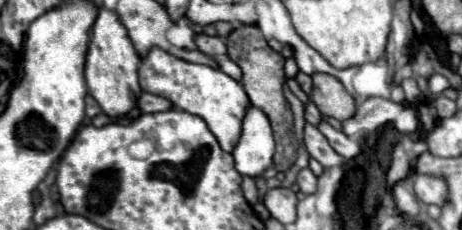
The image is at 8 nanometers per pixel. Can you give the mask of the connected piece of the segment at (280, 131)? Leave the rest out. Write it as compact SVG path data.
M231 37L231 41L227 41L227 51L229 57L241 67L243 71L243 87L245 93L249 95L251 103L259 109L263 109L263 113L269 117L271 127L273 127L273 135L275 135L275 143L277 143L277 153L273 157L275 161L275 169L277 171L285 171L289 165L293 165L295 161L295 135L293 135L293 125L291 125L291 111L289 105L283 97L283 83L285 83L285 59L275 53L271 47L267 49L265 41L237 41Z

